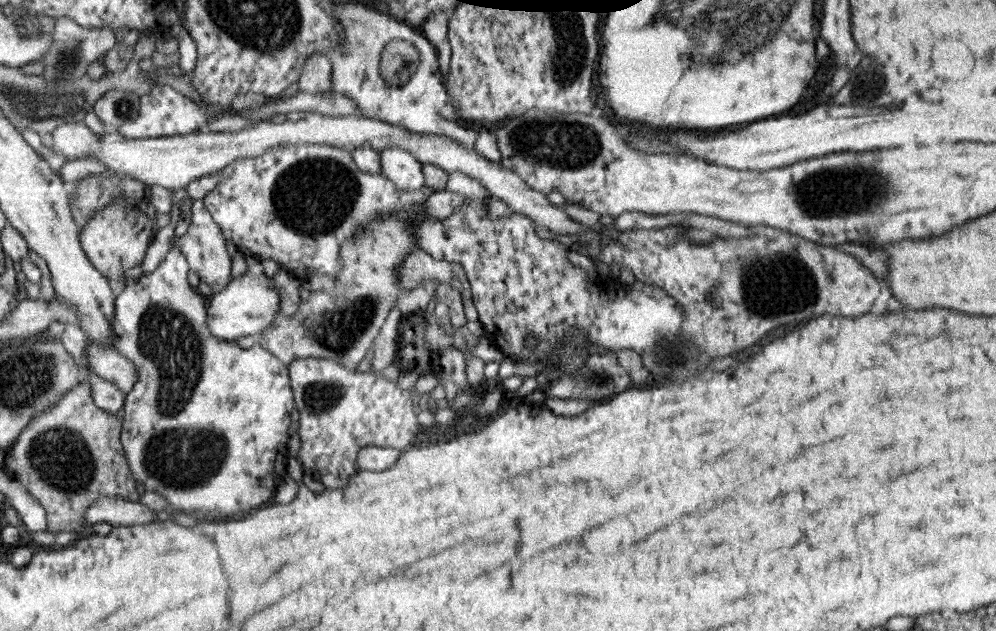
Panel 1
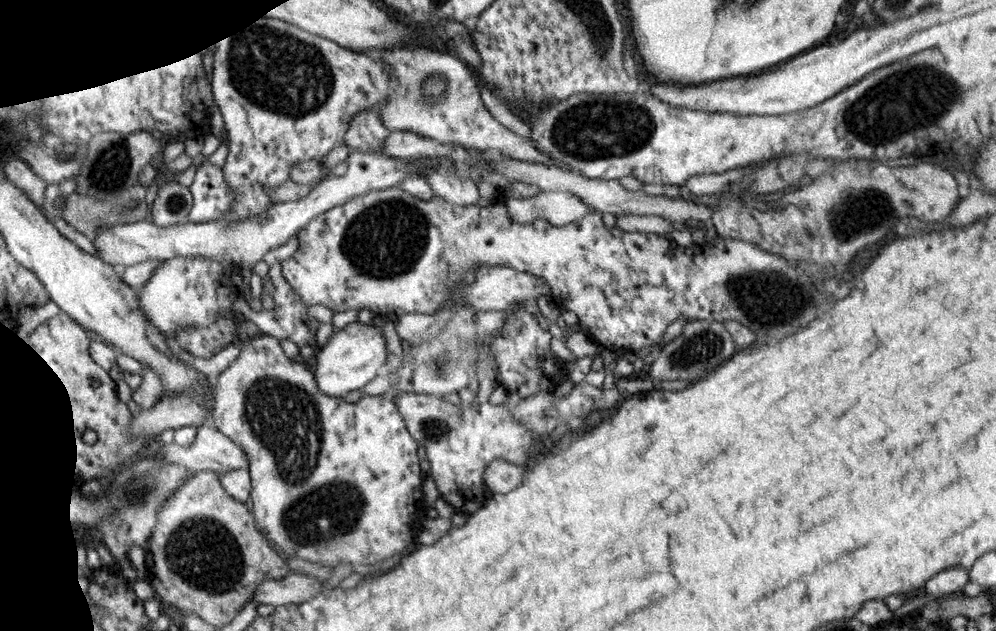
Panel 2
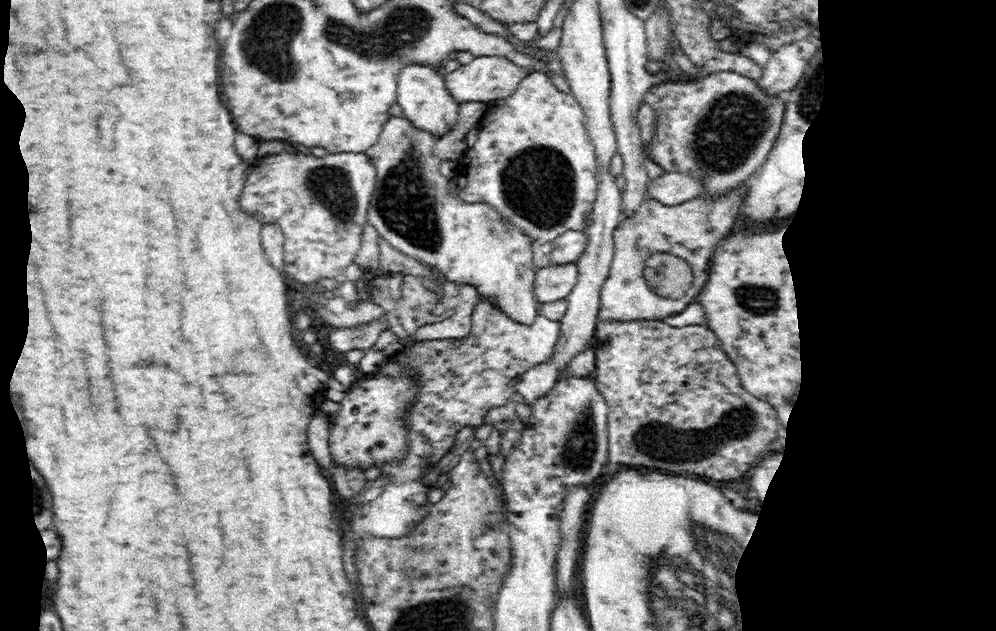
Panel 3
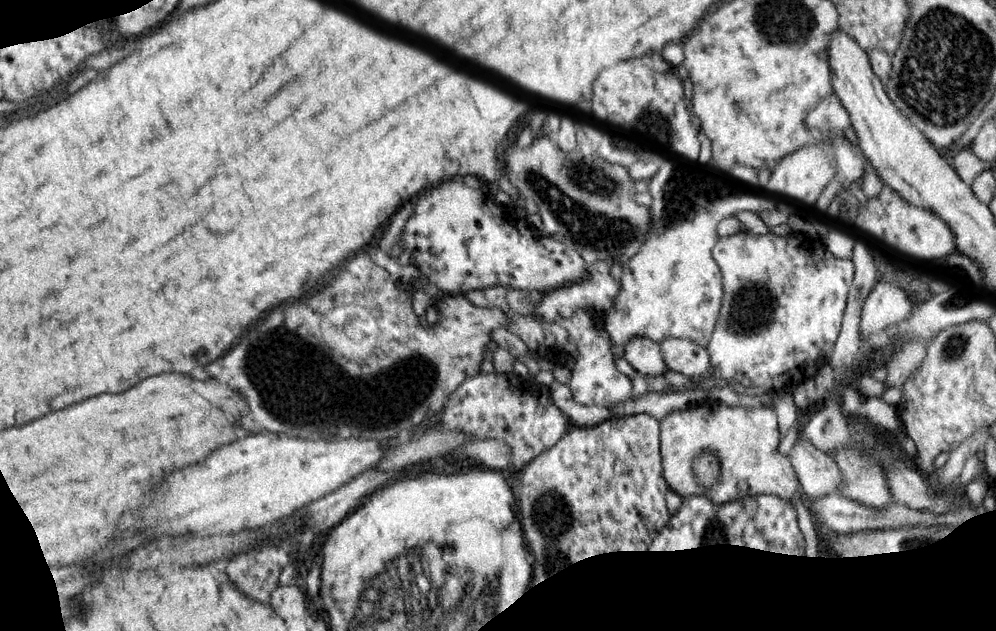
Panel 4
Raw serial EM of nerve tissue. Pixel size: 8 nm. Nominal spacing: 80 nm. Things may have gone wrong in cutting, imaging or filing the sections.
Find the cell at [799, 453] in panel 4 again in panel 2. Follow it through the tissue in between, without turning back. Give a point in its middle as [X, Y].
[367, 132]

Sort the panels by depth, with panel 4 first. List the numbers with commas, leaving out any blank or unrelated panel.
4, 3, 1, 2

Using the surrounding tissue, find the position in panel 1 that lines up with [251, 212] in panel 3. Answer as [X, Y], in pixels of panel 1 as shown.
[352, 480]

